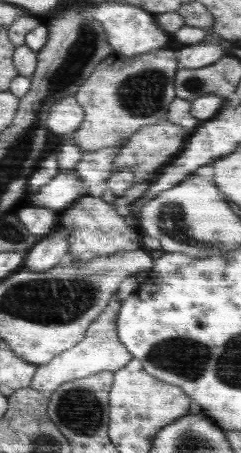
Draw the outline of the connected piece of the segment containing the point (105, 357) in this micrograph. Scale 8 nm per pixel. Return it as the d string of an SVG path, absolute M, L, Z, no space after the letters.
M116 292L110 302L107 303L102 314L93 323L90 323L83 340L79 341L67 352L63 352L63 356L54 356L49 363L37 366L37 374L34 375L34 380L30 383L30 387L49 398L62 384L69 383L75 379L82 379L89 375L95 375L101 371L115 372L131 362L134 356L118 337L117 320L121 303L117 299Z

